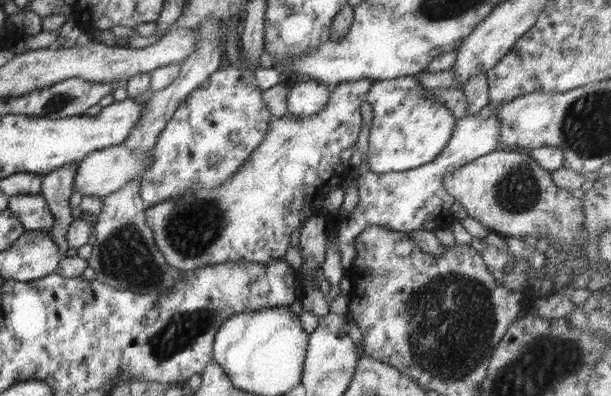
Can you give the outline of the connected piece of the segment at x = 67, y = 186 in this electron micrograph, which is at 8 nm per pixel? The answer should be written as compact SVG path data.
M70 164L62 169L54 170L47 176L42 176L39 195L55 217L56 223L50 235L57 243L62 257L67 257L69 244L67 244L66 234L77 213L70 207L77 167L77 164Z

